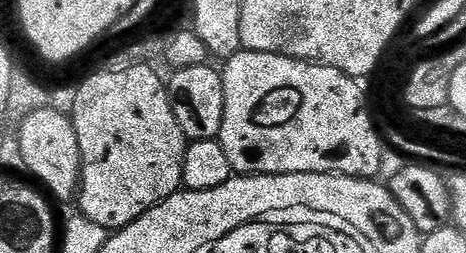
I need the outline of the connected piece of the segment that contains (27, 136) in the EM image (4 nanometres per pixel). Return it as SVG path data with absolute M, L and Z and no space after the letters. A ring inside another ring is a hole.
M33 108L28 113L17 134L17 146L21 149L26 168L46 186L44 189L50 195L53 193L57 198L76 199L81 184L81 153L72 117L52 108Z

